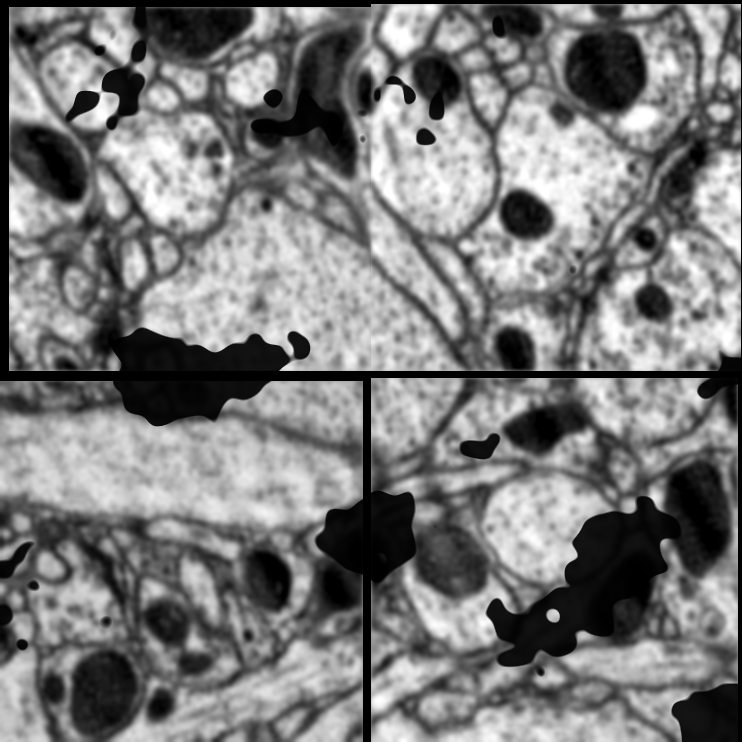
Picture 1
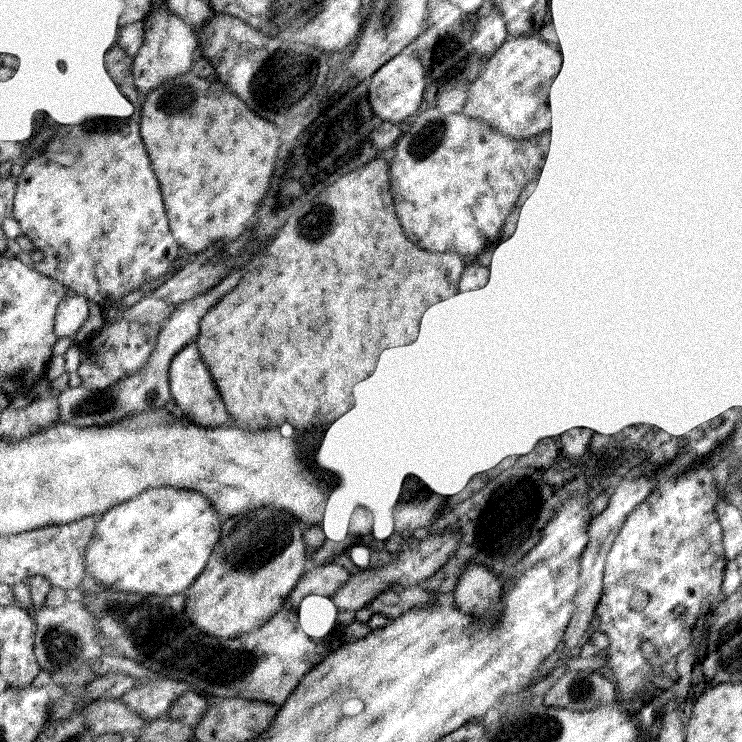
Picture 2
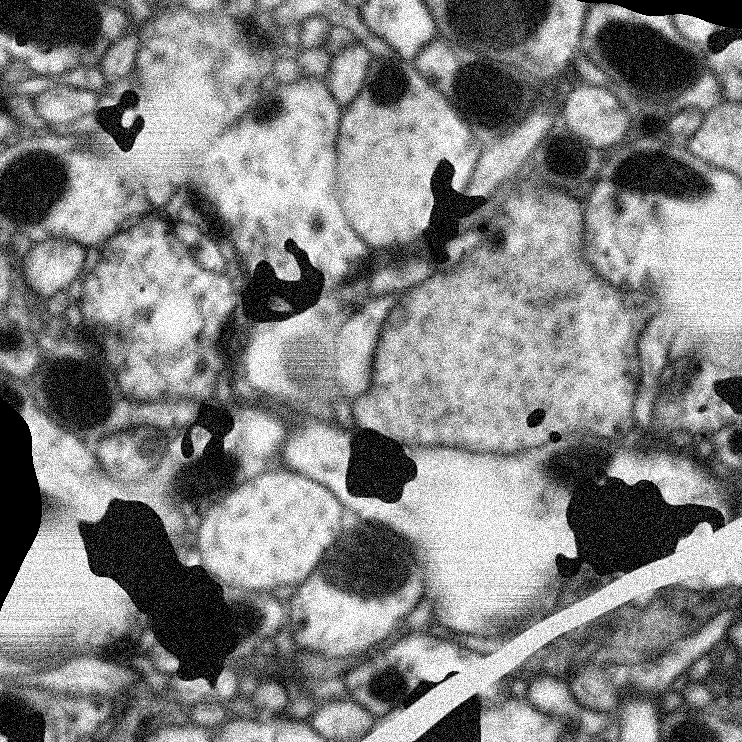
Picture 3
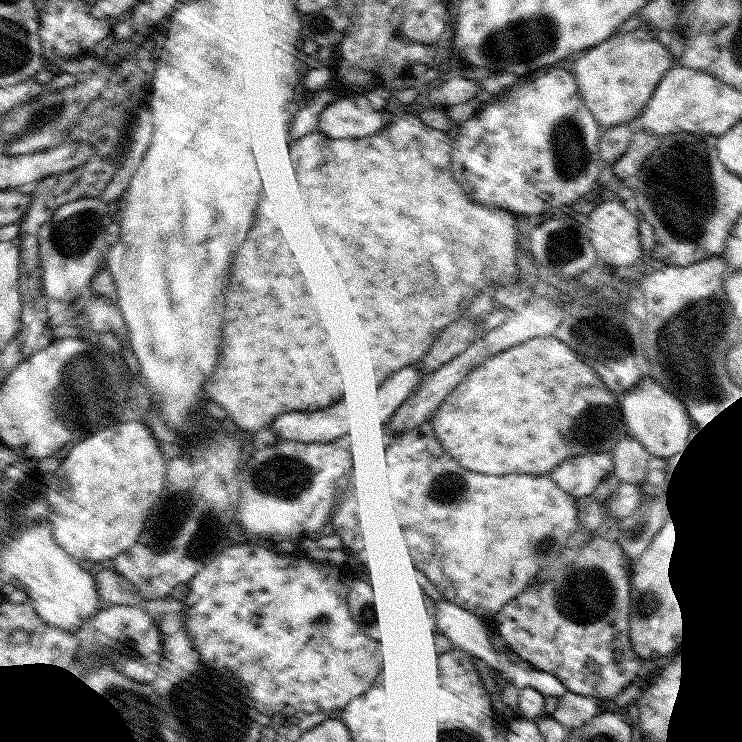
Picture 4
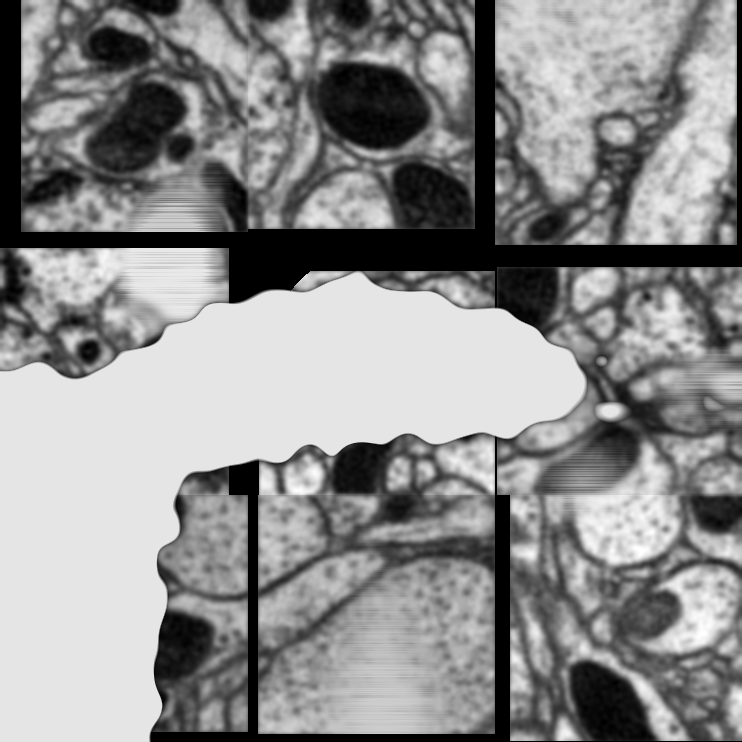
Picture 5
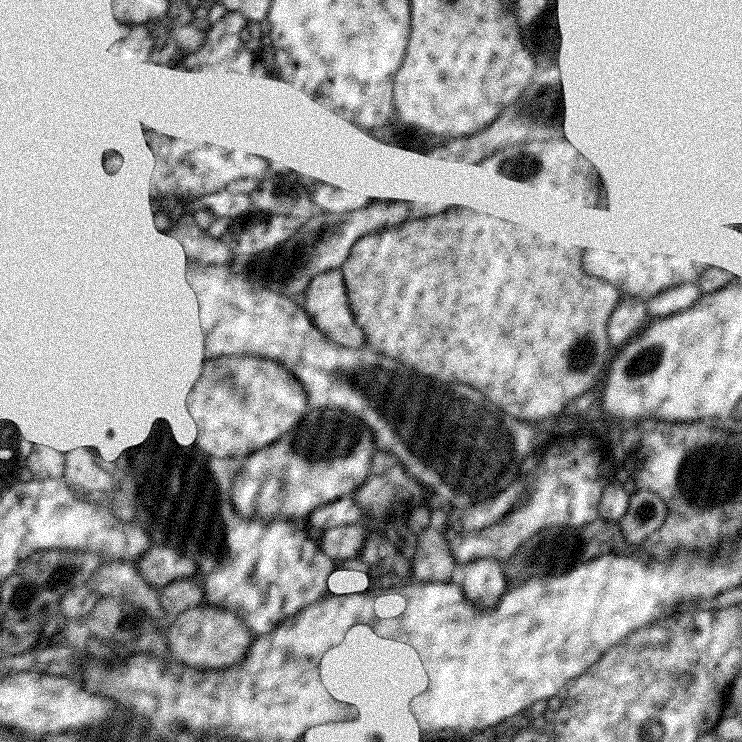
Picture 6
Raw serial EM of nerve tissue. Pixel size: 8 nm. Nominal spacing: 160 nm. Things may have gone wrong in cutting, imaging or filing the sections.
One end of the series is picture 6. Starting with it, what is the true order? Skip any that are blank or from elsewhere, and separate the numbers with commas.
6, 2, 3, 4, 1, 5

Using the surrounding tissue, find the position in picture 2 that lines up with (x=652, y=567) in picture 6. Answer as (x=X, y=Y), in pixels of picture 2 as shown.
(x=602, y=465)

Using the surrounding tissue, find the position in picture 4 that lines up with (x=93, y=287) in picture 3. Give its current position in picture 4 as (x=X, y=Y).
(x=311, y=701)

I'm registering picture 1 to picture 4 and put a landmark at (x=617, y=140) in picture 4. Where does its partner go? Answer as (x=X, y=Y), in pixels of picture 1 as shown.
(x=165, y=80)

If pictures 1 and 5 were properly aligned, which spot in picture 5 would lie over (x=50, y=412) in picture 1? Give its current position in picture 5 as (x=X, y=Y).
(x=610, y=219)

